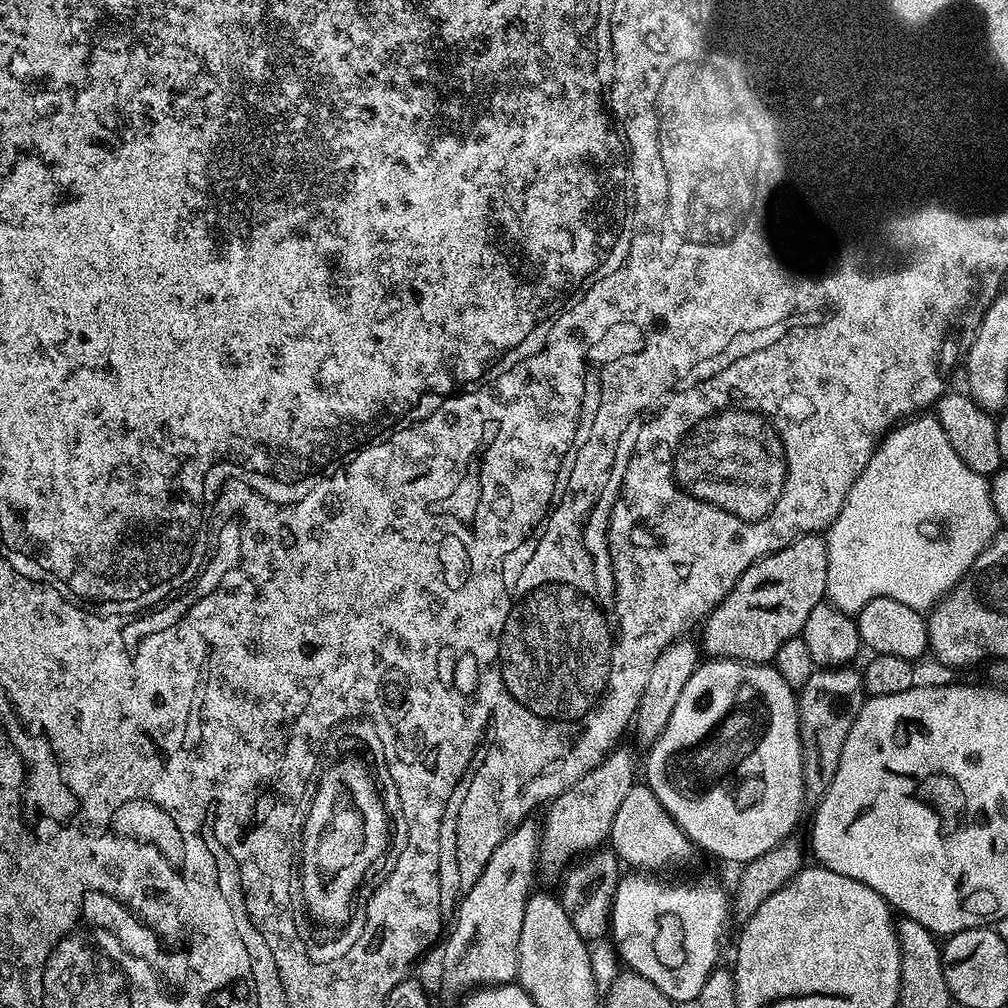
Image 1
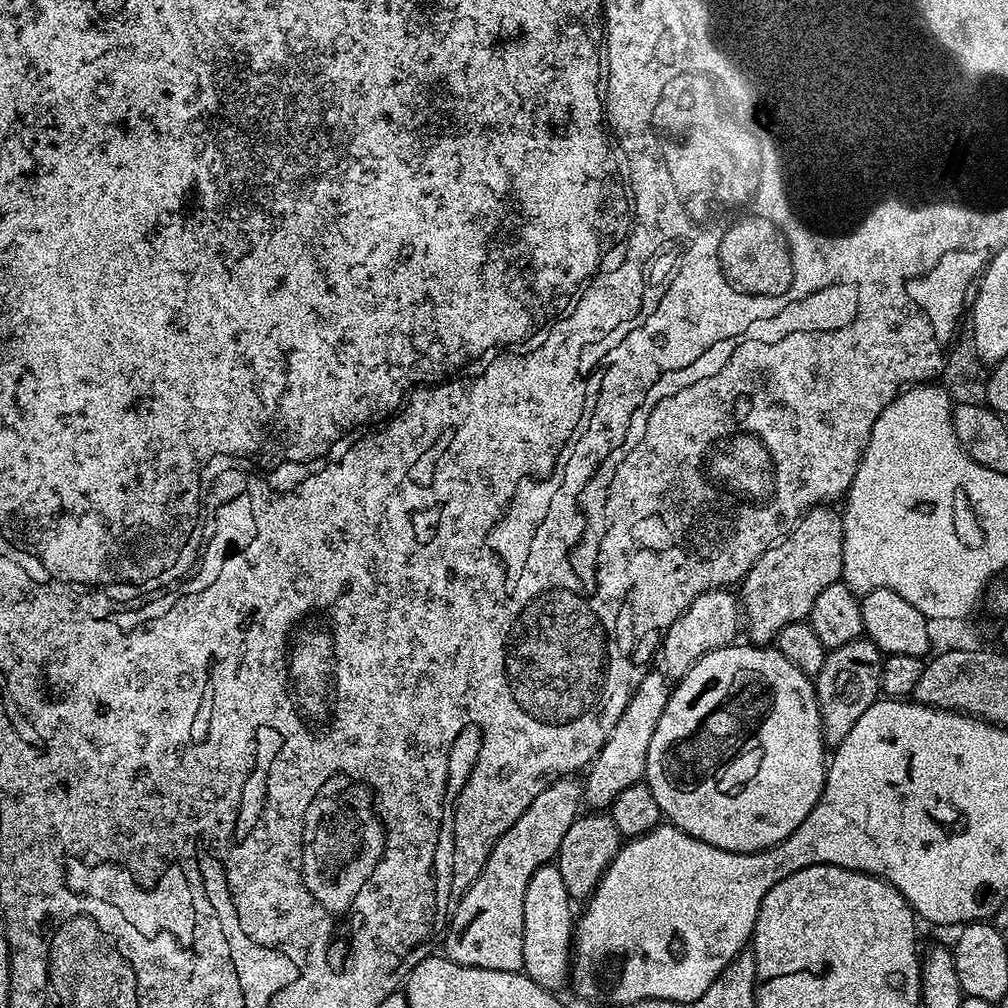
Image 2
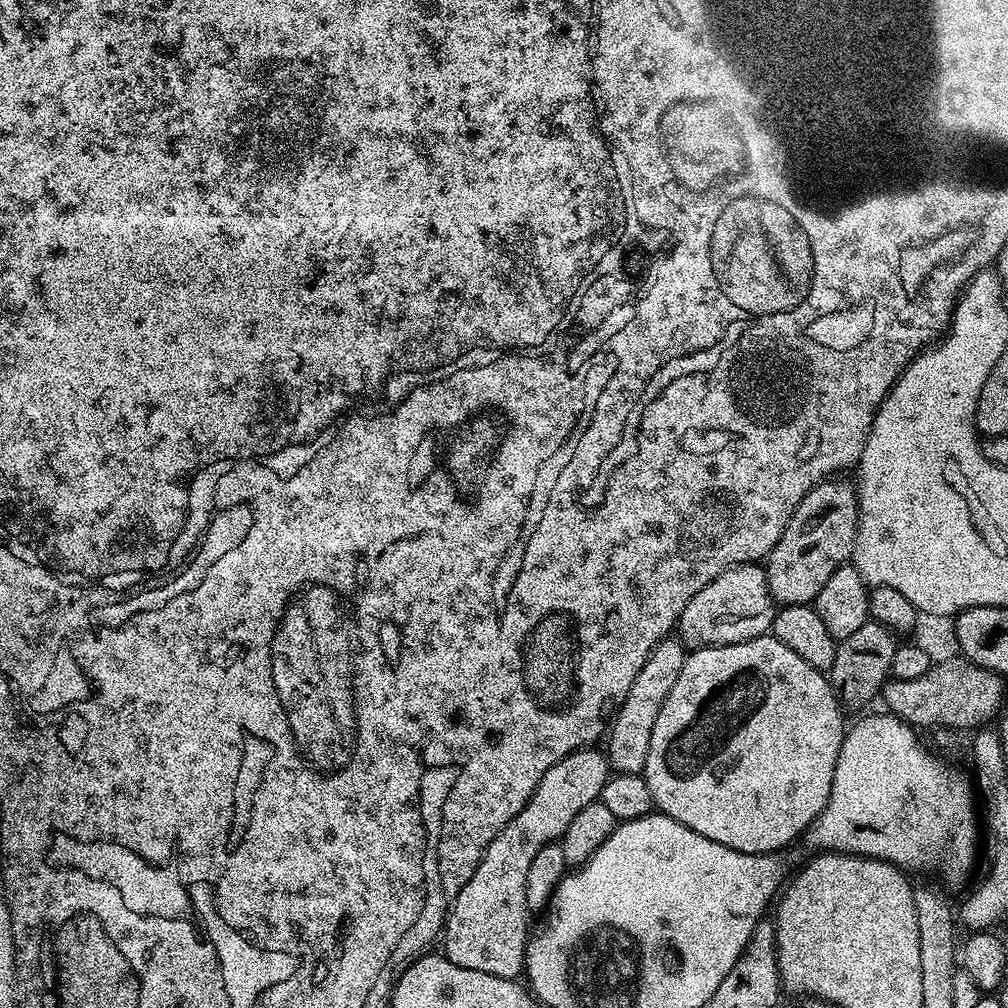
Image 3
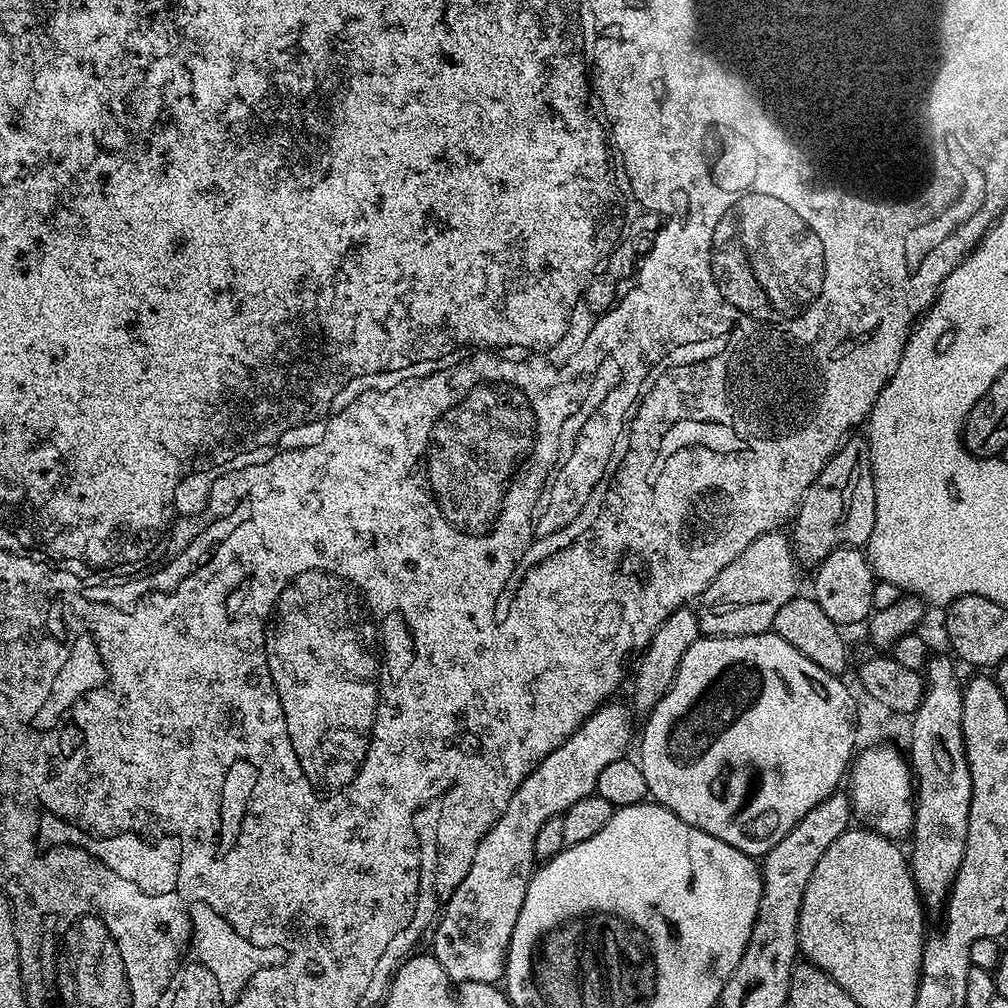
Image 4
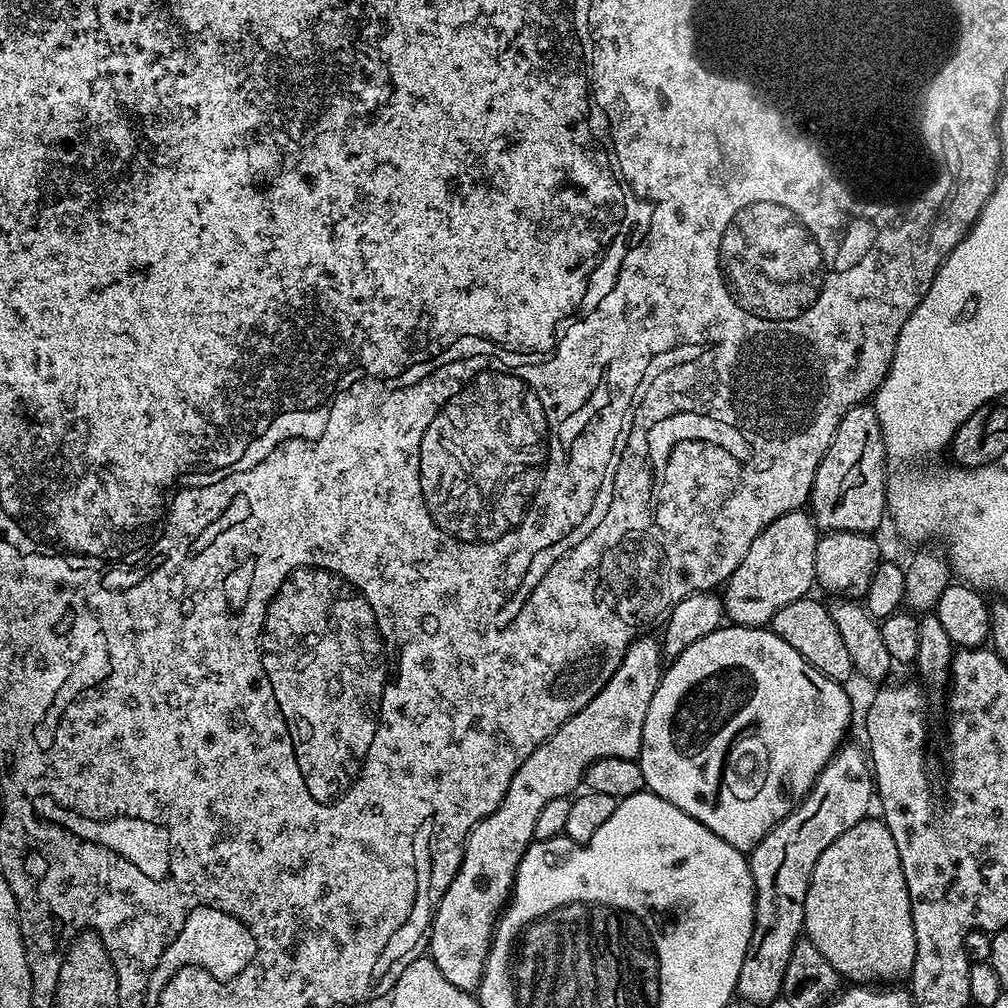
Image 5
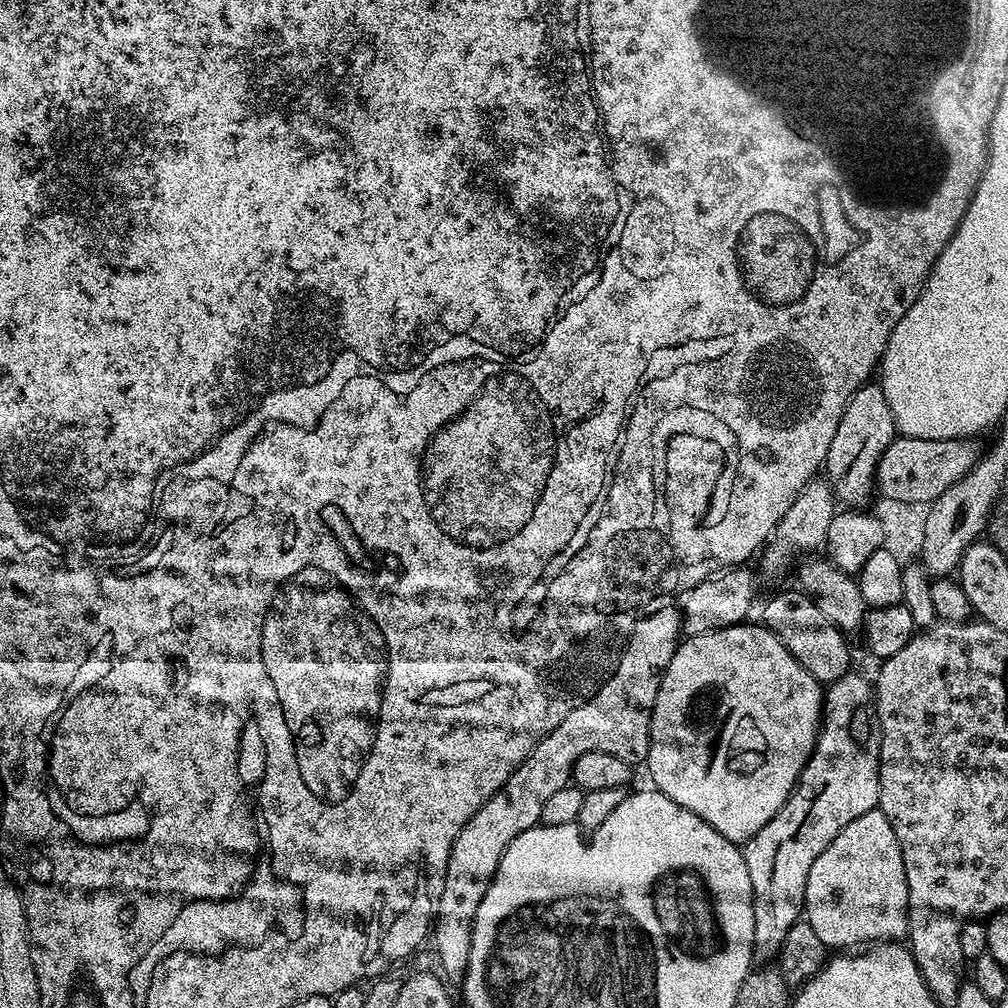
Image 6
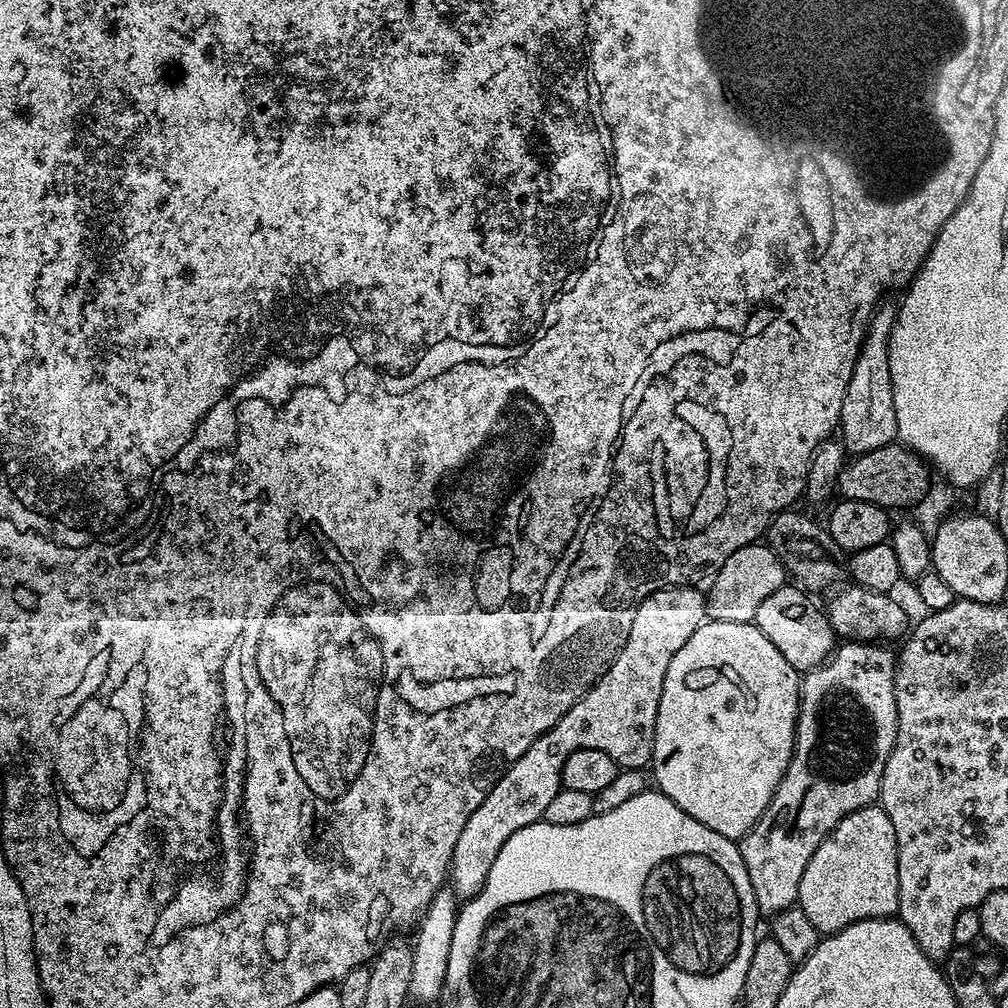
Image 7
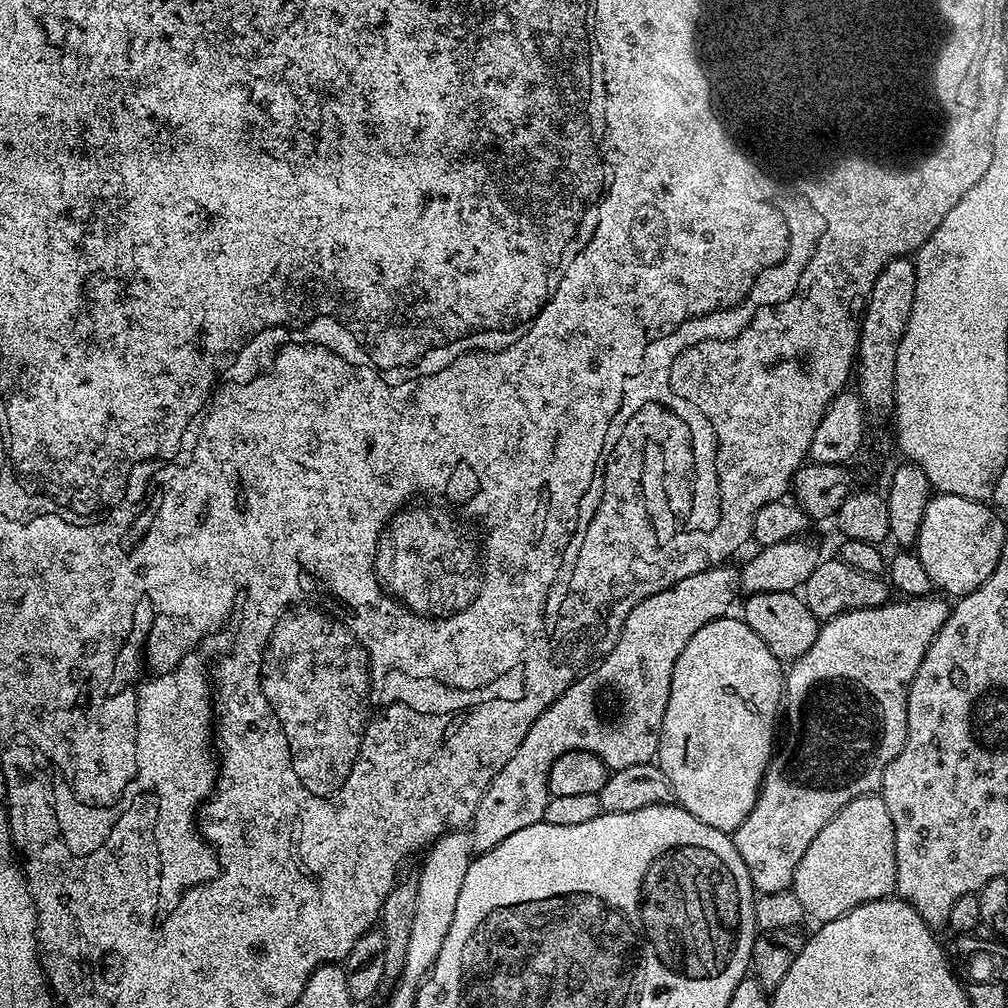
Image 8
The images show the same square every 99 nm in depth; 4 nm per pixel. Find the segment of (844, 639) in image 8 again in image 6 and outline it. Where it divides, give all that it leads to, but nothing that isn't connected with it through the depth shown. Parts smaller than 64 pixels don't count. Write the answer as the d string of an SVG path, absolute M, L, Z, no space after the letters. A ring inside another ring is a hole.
M856 670L849 671L841 680L827 685L824 693L824 710L820 722L820 733L816 735L816 745L812 756L802 770L795 790L786 798L782 810L758 830L743 845L742 851L746 870L750 870L752 905L754 906L754 946L753 957L760 962L772 962L786 942L790 926L802 918L806 898L806 878L810 866L818 859L818 854L854 822L870 810L880 807L880 729L874 715L874 684L871 679L859 676Z

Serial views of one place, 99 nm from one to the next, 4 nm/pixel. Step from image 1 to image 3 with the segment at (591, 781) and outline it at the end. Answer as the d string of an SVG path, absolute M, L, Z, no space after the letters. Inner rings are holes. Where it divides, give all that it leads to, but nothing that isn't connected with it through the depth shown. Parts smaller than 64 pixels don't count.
M665 638L659 641L646 658L642 670L638 670L638 678L634 678L626 698L615 709L606 736L606 755L609 765L616 772L643 773L646 754L650 754L650 734L654 734L654 722L658 722L662 702L670 698L670 690L674 690L674 682L678 682L678 674L682 674L685 655L685 645L679 639Z

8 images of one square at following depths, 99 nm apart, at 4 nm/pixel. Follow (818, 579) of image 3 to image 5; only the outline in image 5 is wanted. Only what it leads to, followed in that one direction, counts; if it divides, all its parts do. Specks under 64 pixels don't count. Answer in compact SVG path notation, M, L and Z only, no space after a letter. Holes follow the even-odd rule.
M871 403L855 404L846 410L846 418L838 422L838 430L830 442L830 450L822 458L814 474L810 497L810 515L816 522L817 529L824 532L867 532L875 533L876 527L886 520L888 506L888 481L886 479L886 457L882 426L878 414Z

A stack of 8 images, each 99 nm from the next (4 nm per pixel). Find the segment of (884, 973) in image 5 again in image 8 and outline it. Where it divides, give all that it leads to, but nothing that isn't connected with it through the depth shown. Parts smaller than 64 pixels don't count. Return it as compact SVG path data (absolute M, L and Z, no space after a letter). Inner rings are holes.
M879 794L859 796L850 801L826 826L822 826L818 838L806 846L798 870L794 870L792 893L802 902L805 917L816 919L816 922L833 920L866 902L883 900L891 897L896 890L896 847L894 846L894 822L890 822L890 810Z

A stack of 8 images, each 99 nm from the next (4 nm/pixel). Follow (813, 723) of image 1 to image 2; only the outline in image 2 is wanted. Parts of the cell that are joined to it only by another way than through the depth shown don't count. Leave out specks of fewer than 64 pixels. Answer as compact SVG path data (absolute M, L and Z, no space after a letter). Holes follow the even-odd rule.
M861 638L846 642L846 646L831 649L822 662L822 670L814 678L818 710L820 711L820 729L824 731L825 745L835 746L850 734L854 722L870 710L870 706L881 695L880 665L882 653L871 640Z

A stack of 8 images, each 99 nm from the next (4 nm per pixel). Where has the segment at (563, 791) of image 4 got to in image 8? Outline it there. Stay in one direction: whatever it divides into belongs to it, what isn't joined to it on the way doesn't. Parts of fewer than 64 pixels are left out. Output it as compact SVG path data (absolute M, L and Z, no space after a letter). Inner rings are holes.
M721 566L702 570L698 574L690 574L690 578L682 578L682 582L674 582L666 590L658 594L650 594L642 602L638 602L630 610L620 629L620 637L605 656L601 656L583 674L576 677L550 707L533 722L530 730L526 730L526 738L522 738L522 746L498 770L498 774L490 782L486 794L478 802L478 810L470 825L470 839L477 853L488 852L498 846L510 834L518 834L518 830L526 830L526 826L534 826L544 819L544 811L549 802L548 775L550 766L562 754L570 750L590 750L602 758L609 770L638 766L649 763L655 757L662 734L662 718L666 714L666 702L670 698L670 682L674 678L674 662L682 650L686 650L686 642L702 630L710 622L727 617L728 607L738 593L738 572L732 566Z

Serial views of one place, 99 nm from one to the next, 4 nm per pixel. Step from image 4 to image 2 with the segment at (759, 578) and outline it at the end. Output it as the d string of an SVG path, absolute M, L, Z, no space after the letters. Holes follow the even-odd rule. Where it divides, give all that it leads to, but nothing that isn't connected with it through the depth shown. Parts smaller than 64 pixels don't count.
M713 588L710 592L698 594L698 598L690 602L688 609L665 630L658 649L659 671L669 681L681 680L703 656L733 643L737 639L736 631L739 628L741 631L742 605L735 591Z

